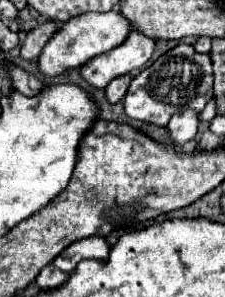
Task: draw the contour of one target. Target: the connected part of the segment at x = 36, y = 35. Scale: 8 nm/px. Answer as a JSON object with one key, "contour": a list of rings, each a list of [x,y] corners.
{"contour":[[[45,21],[45,23],[37,25],[35,29],[31,29],[31,31],[27,33],[25,43],[21,45],[21,57],[27,59],[27,61],[37,59],[39,53],[41,53],[41,49],[45,47],[45,43],[47,43],[47,41],[53,37],[53,33],[57,31],[57,27],[59,27],[59,25],[57,25],[55,21]]]}

